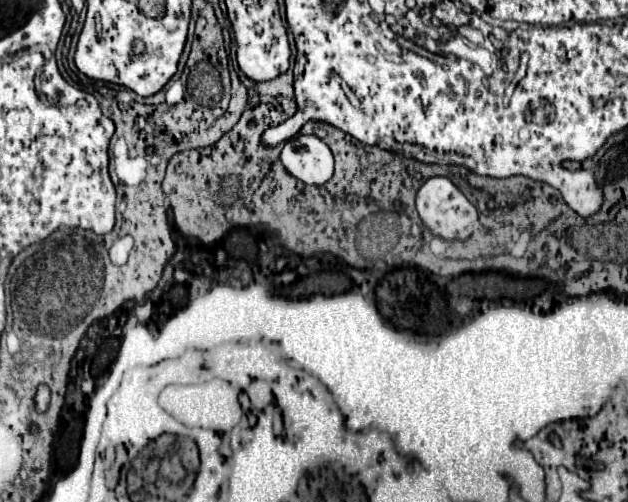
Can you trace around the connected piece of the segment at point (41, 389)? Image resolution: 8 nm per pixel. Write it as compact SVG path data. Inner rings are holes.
M41 383L35 393L35 409L39 413L45 413L49 409L49 399L51 399L51 389L49 389L49 385Z

